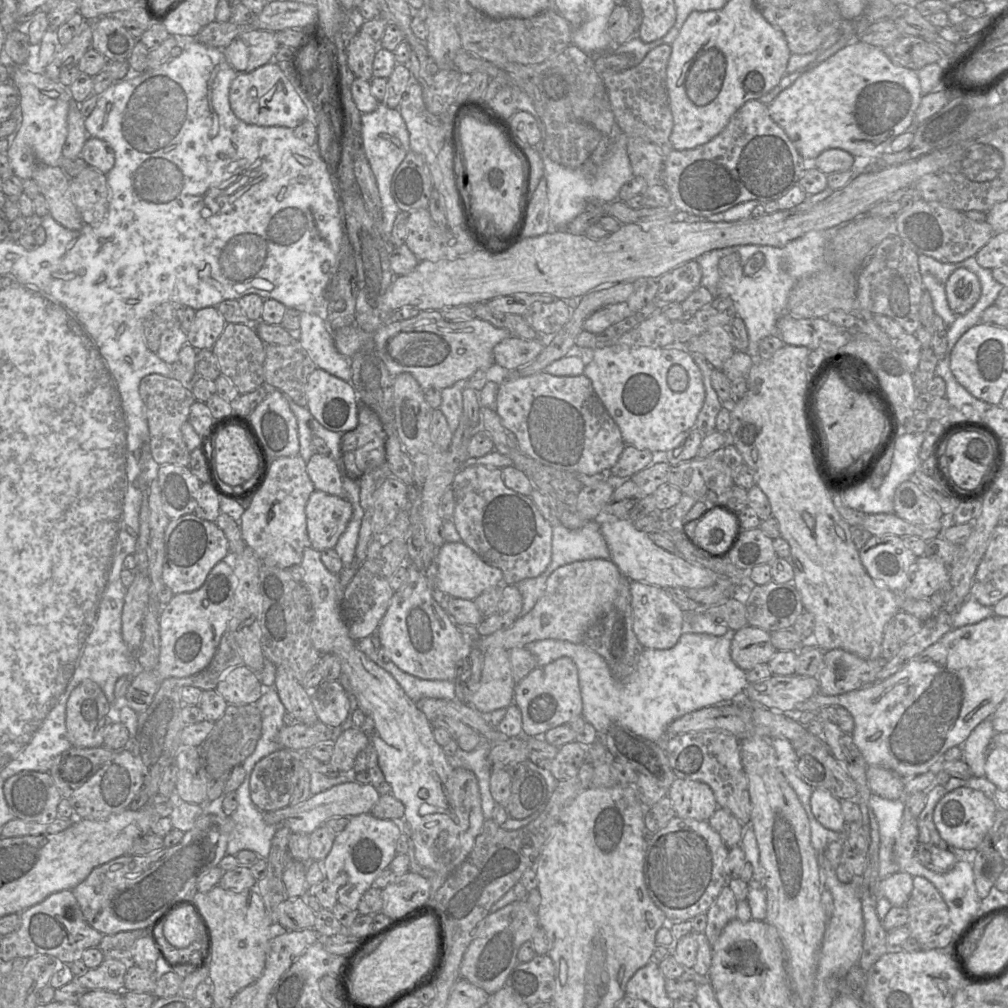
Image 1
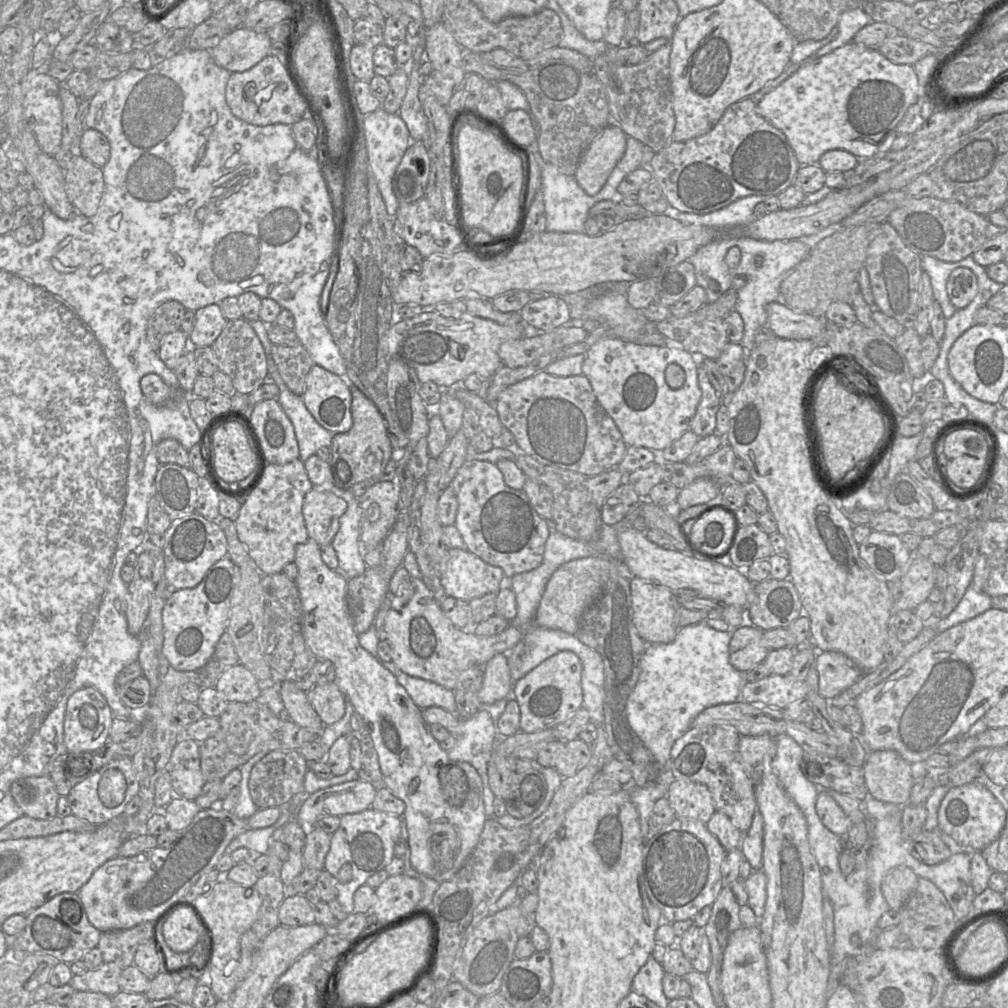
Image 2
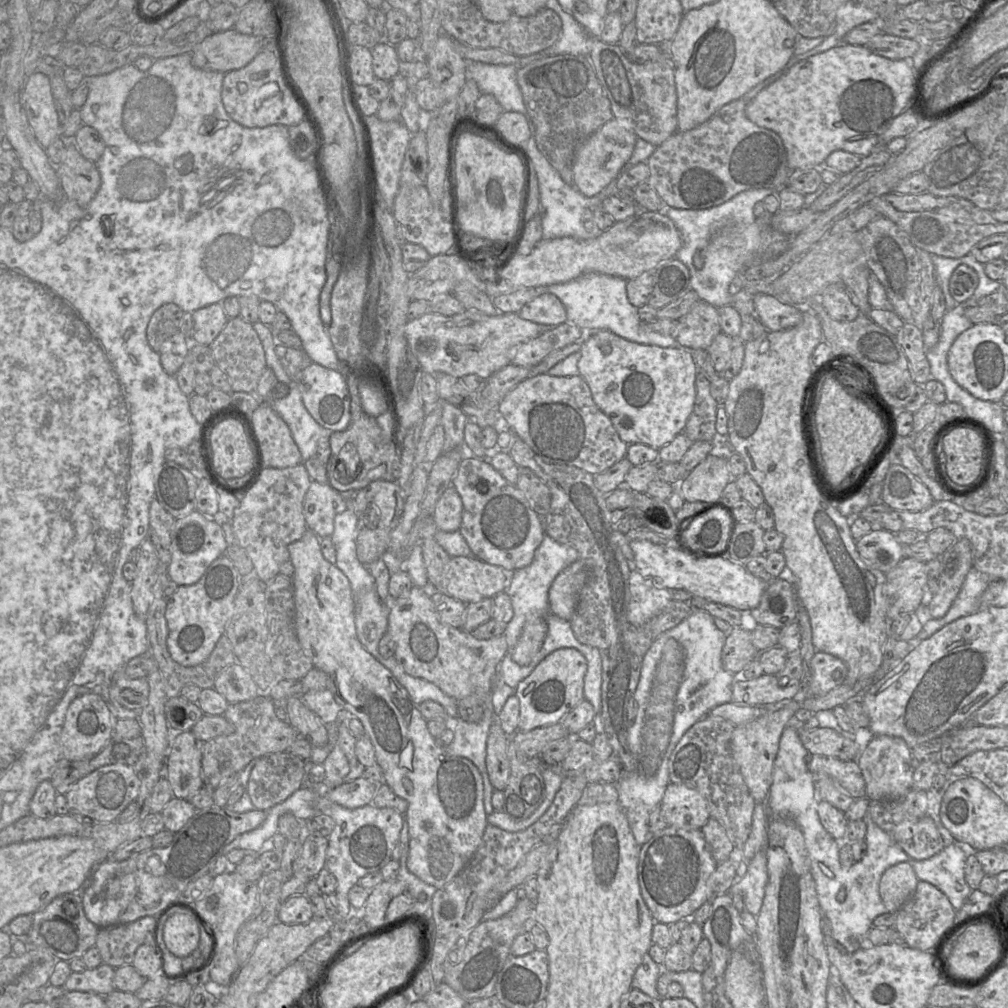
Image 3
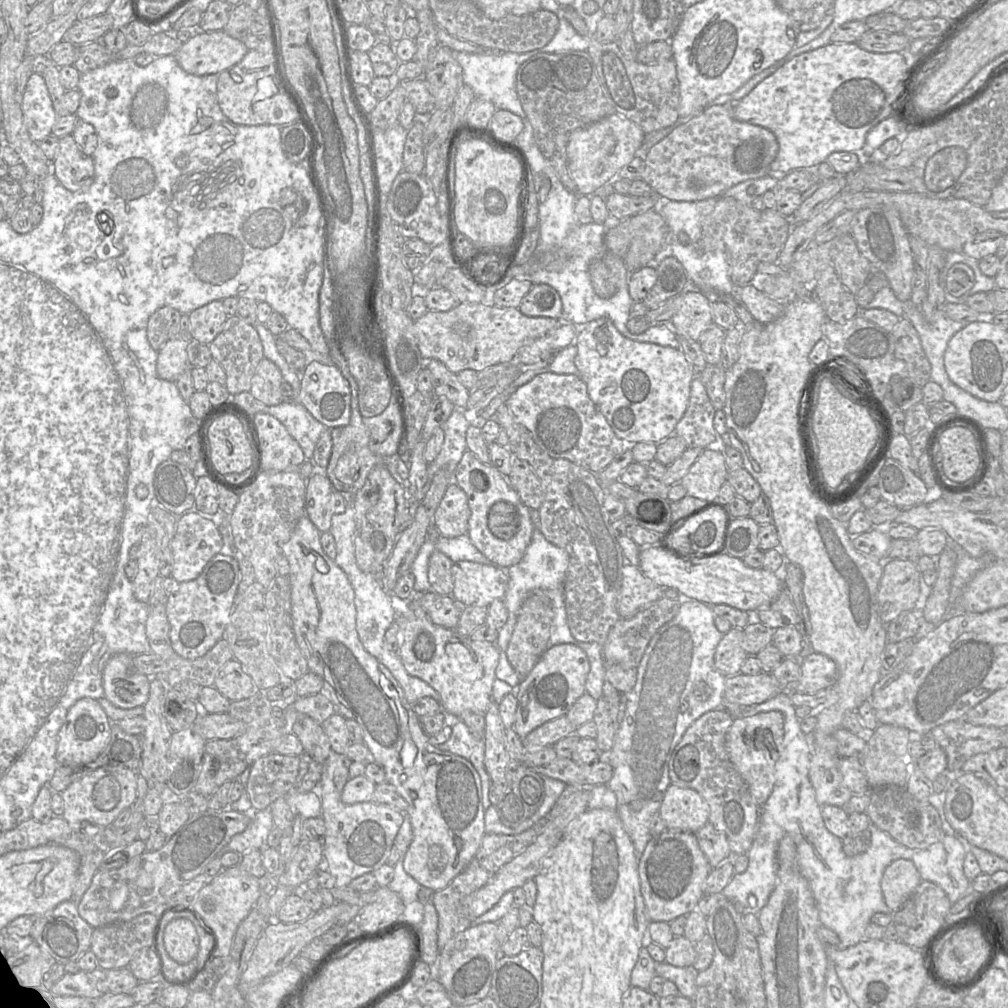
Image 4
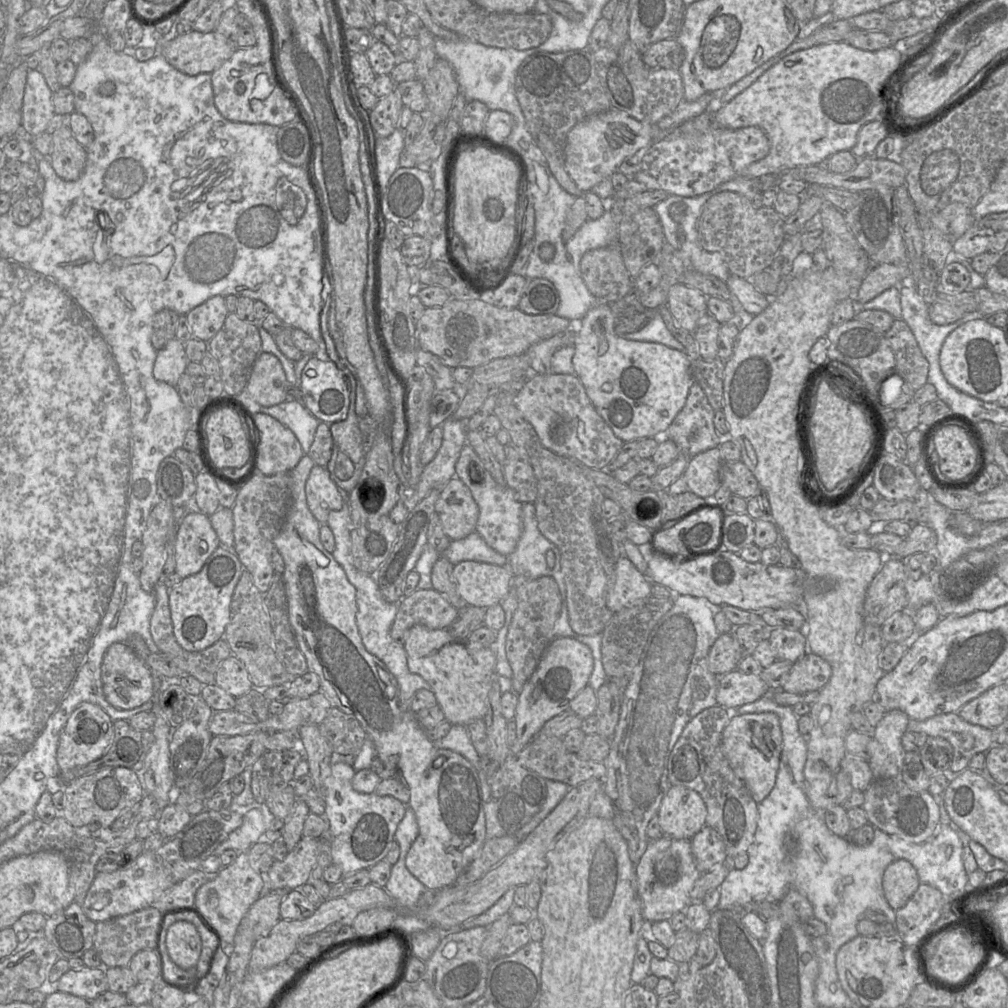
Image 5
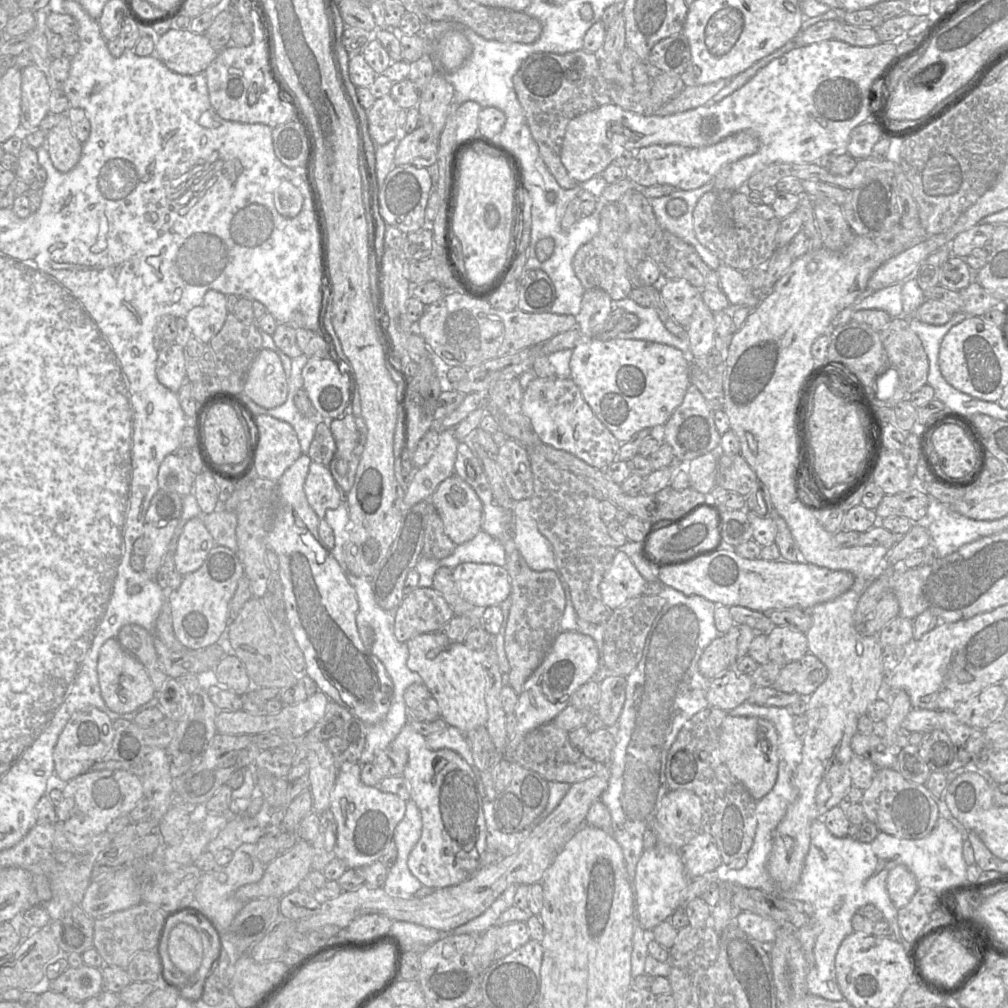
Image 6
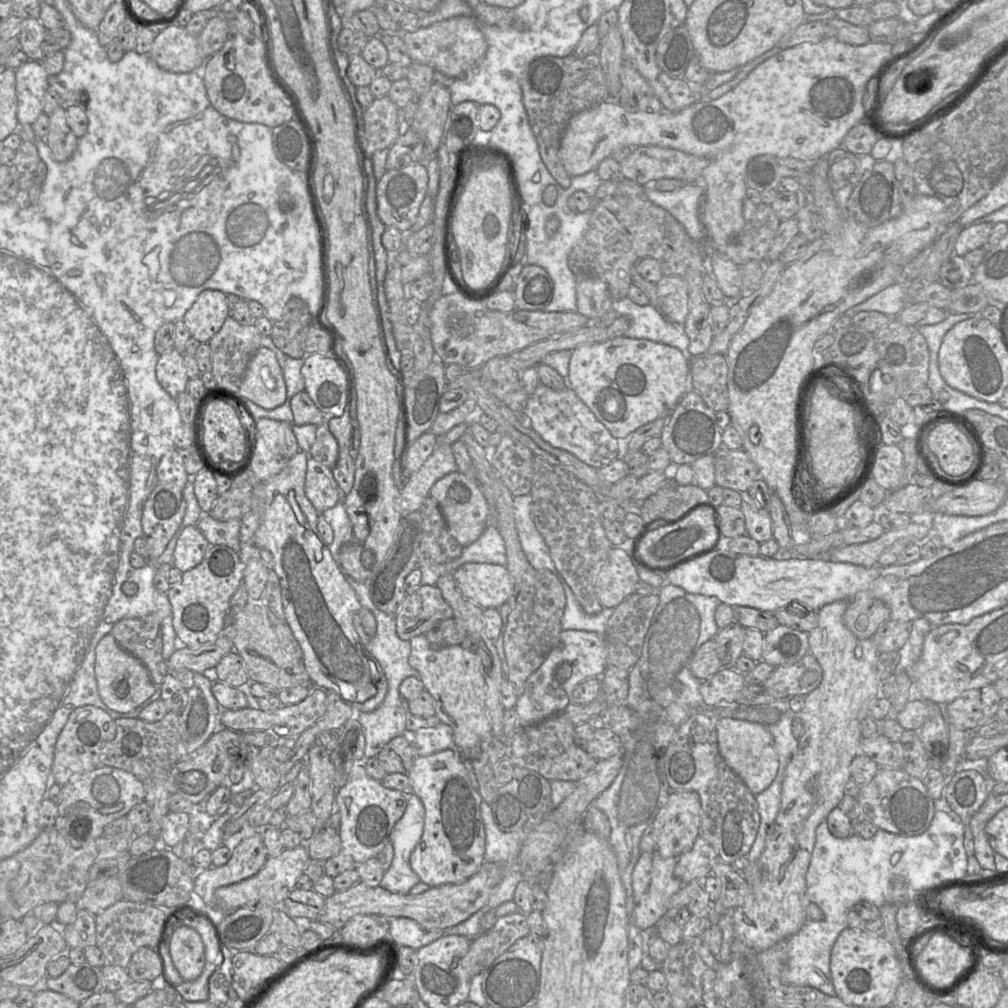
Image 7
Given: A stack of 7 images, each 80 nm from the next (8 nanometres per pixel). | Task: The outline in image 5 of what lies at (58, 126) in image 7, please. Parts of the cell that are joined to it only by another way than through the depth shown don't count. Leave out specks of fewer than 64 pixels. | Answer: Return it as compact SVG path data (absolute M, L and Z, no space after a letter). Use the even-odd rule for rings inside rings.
M63 126L52 134L49 162L55 173L65 181L75 181L83 174L87 151L78 143L69 126Z

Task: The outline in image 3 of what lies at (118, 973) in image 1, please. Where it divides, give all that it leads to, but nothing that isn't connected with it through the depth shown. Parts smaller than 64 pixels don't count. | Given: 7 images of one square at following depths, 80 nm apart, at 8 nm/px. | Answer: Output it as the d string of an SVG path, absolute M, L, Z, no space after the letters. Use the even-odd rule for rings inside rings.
M102 963L94 969L87 968L83 972L71 972L63 987L67 992L91 992L105 997L115 990L114 974L113 967Z

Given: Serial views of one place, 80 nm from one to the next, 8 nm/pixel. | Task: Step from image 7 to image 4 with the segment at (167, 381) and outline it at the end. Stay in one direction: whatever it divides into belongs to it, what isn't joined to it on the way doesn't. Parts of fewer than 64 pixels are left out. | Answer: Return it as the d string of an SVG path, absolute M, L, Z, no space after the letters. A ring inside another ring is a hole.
M181 337L167 341L158 350L157 374L160 378L175 381L190 367L188 362L187 343Z

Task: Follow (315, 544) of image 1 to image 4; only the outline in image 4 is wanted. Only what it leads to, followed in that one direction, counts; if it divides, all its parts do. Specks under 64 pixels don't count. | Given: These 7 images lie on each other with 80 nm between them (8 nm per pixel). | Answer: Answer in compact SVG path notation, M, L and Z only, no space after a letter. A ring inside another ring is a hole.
M313 473L307 479L305 513L321 533L329 532L332 516L346 509L347 502L327 474Z

